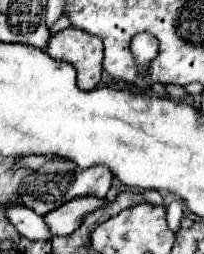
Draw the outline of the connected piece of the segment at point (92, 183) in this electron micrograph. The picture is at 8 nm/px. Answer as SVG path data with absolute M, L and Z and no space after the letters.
M54 160L54 162L44 164L42 168L38 168L32 176L28 176L22 182L20 194L22 194L22 200L28 208L32 208L40 216L46 216L50 210L56 210L58 206L62 206L68 200L78 198L78 196L104 198L112 186L112 180L114 180L114 174L110 172L108 166L94 166L94 168L84 170L70 160Z

